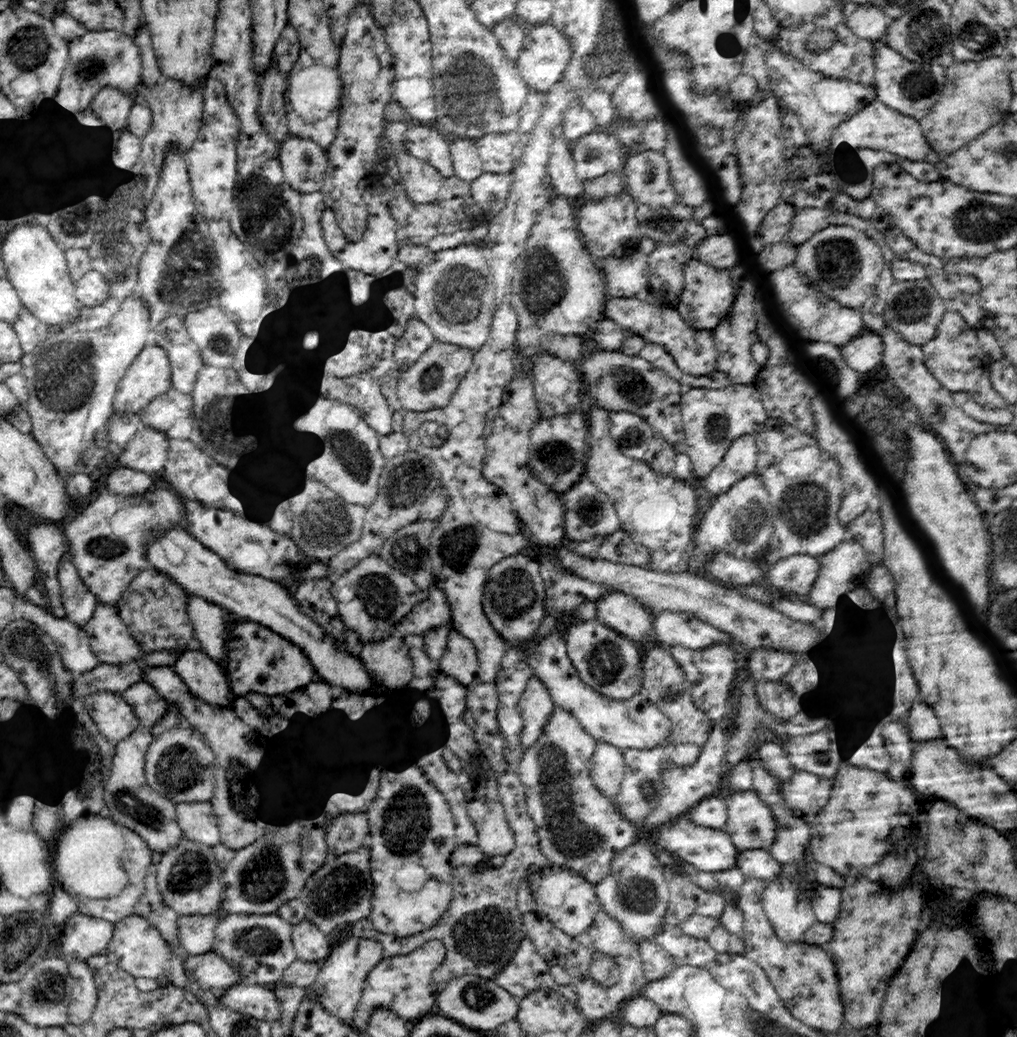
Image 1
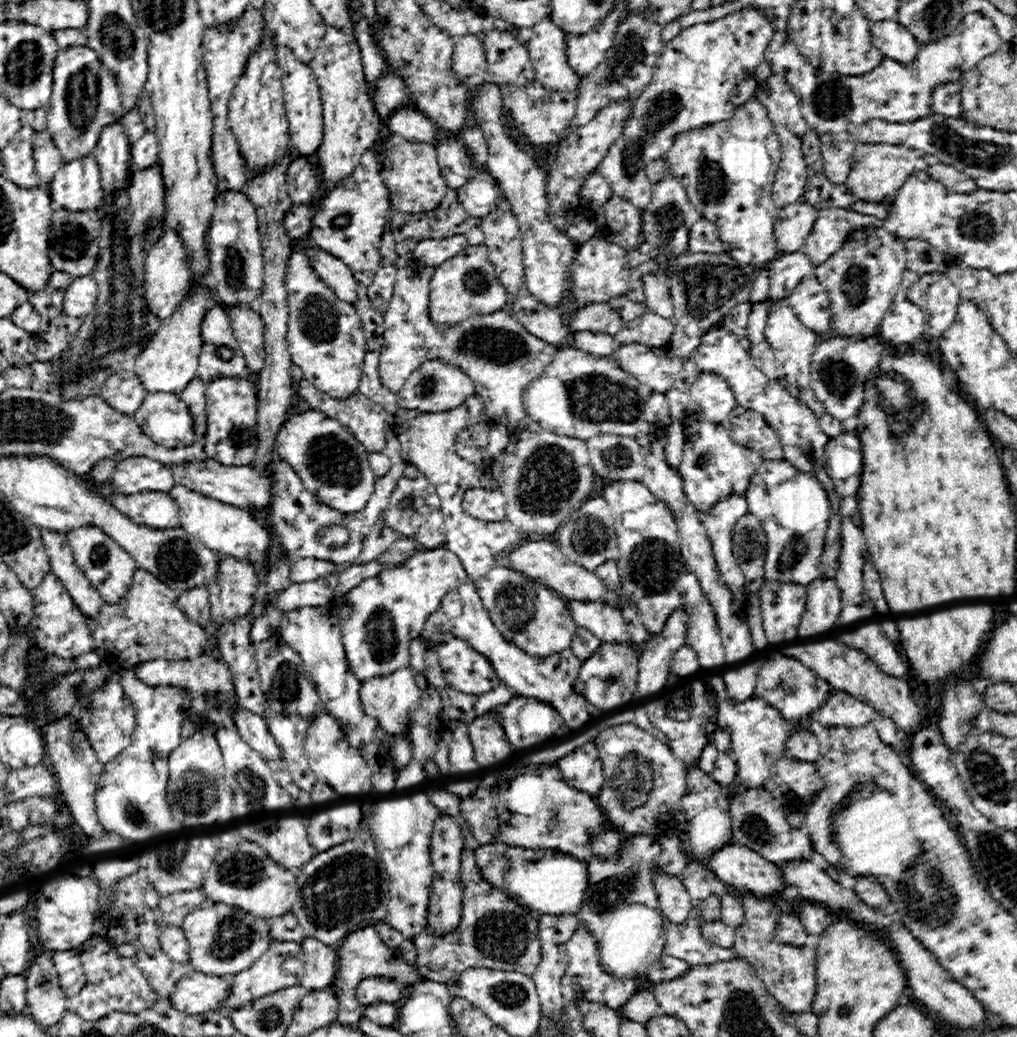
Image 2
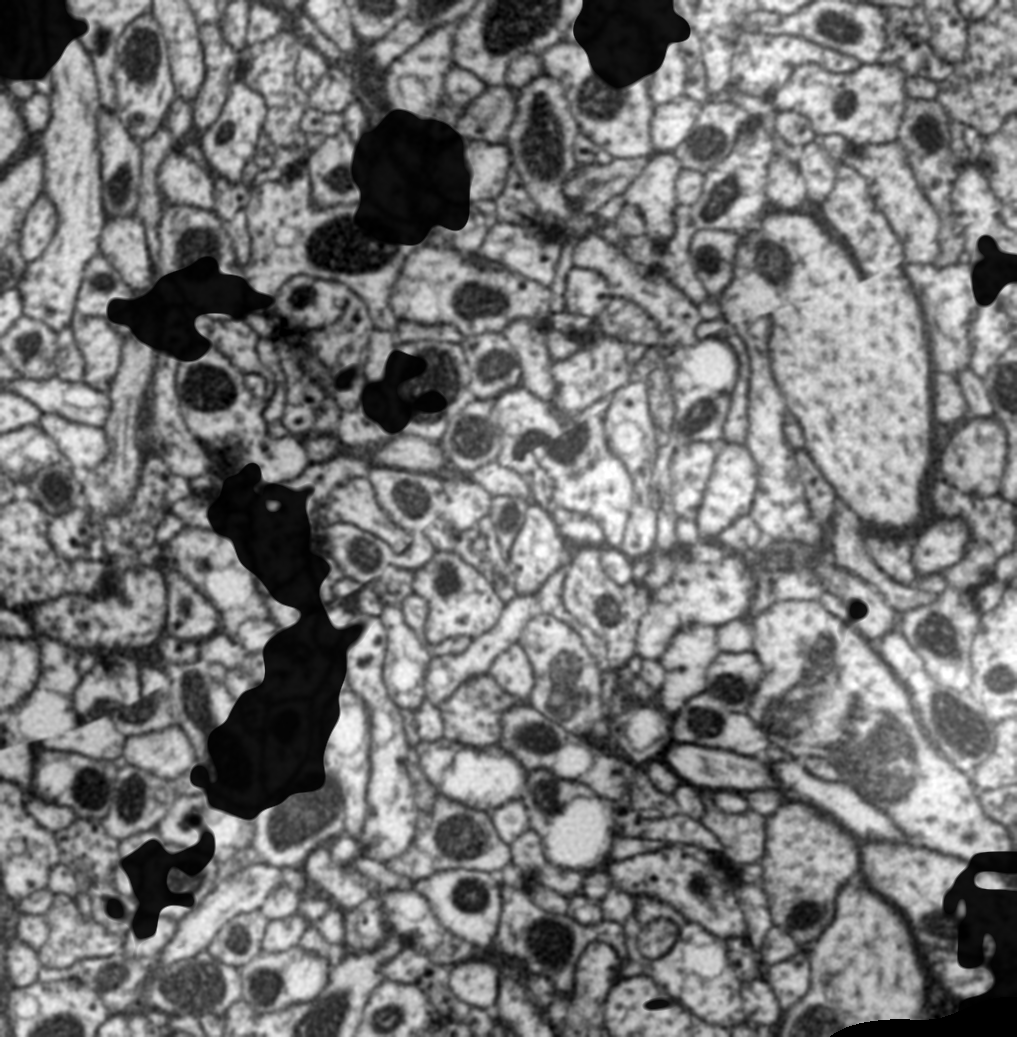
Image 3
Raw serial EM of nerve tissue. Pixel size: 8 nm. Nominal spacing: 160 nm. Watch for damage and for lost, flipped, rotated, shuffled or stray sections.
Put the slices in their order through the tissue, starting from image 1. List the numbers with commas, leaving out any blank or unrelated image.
1, 2, 3

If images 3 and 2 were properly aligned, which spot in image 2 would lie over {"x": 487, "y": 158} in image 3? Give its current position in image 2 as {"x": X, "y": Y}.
{"x": 623, "y": 267}

